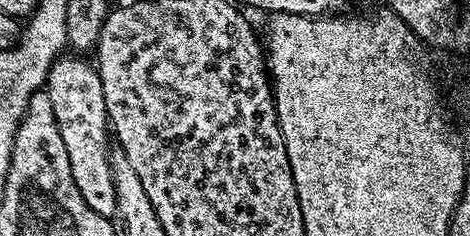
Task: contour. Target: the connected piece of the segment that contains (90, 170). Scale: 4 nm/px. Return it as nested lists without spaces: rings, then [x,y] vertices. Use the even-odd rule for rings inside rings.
[[[65,52],[54,60],[43,93],[51,96],[51,108],[59,124],[59,136],[63,136],[67,160],[71,164],[71,180],[75,180],[79,196],[87,200],[87,208],[99,212],[99,216],[112,219],[115,212],[115,184],[109,163],[111,127],[103,100],[103,80],[99,80],[96,65],[92,61],[84,62],[81,58],[84,57]]]

